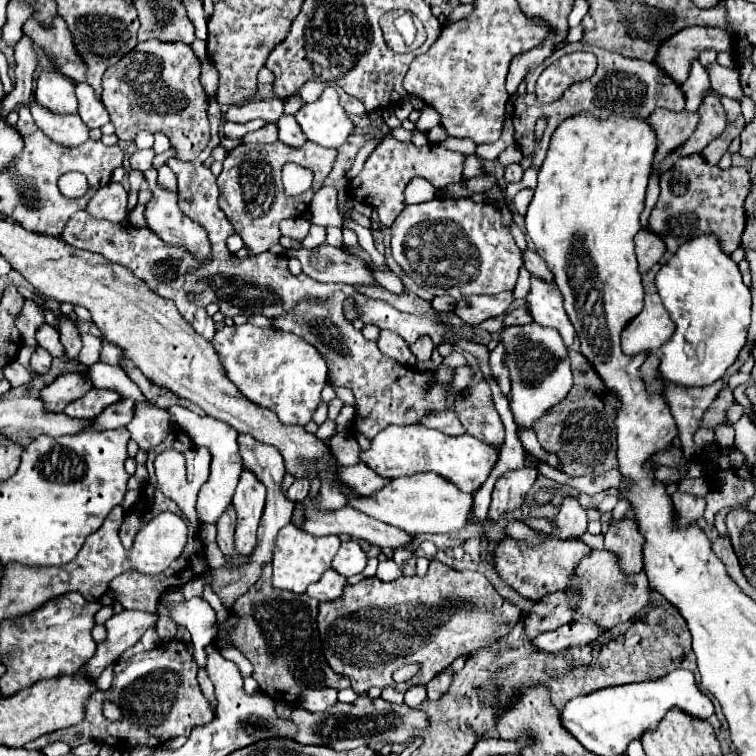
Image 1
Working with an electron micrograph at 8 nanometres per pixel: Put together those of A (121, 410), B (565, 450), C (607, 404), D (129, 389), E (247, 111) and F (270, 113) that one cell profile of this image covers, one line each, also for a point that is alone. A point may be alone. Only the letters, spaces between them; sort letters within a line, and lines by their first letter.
A
B C
D
E F

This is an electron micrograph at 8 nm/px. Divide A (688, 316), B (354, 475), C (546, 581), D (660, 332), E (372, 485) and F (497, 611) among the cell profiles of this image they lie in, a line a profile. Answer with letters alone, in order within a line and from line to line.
A
B E
C
D
F

